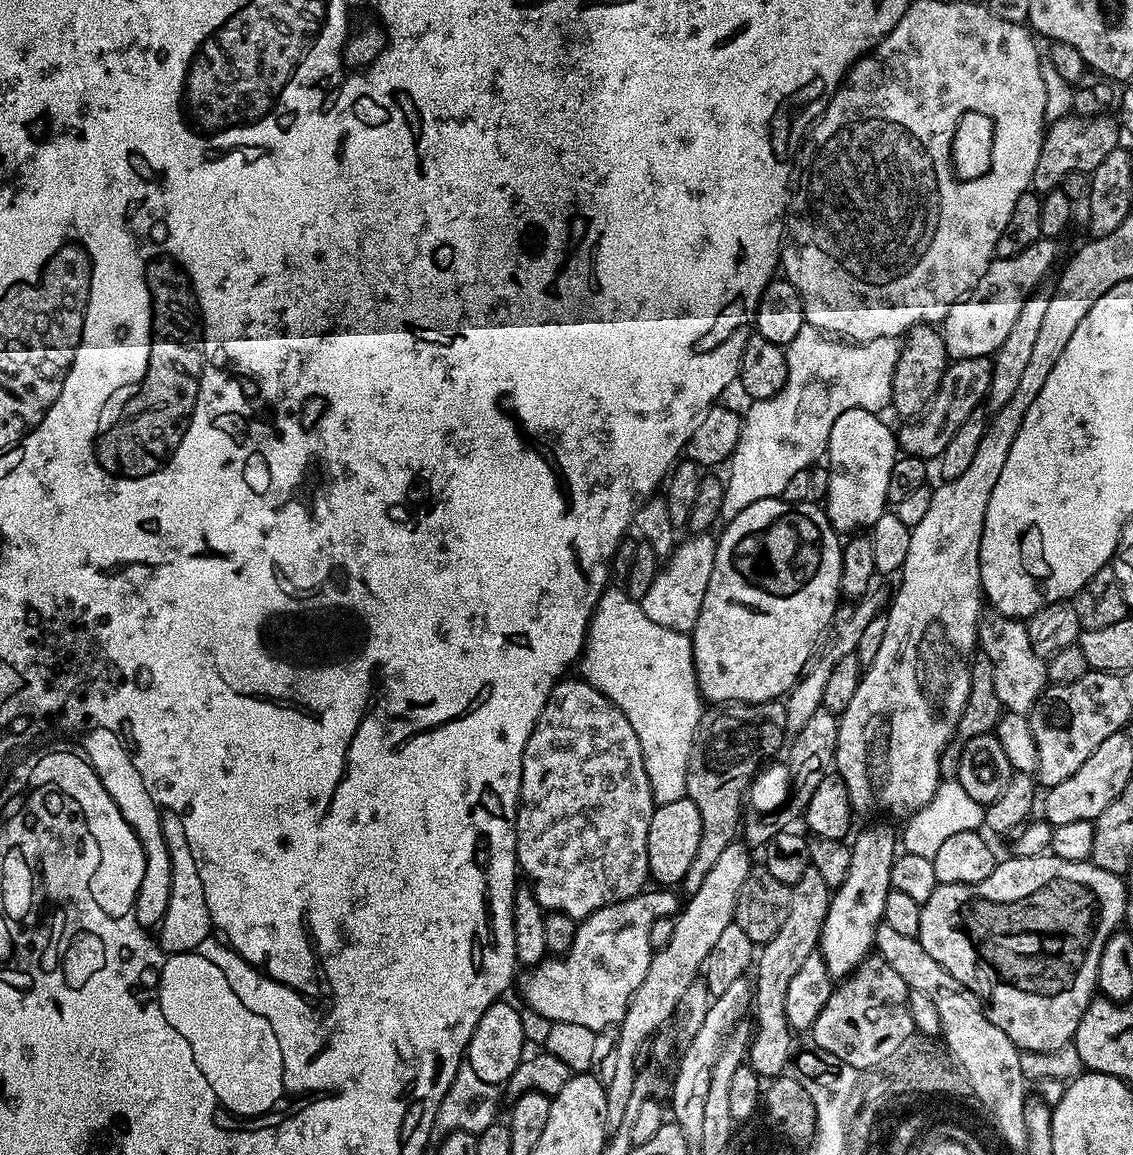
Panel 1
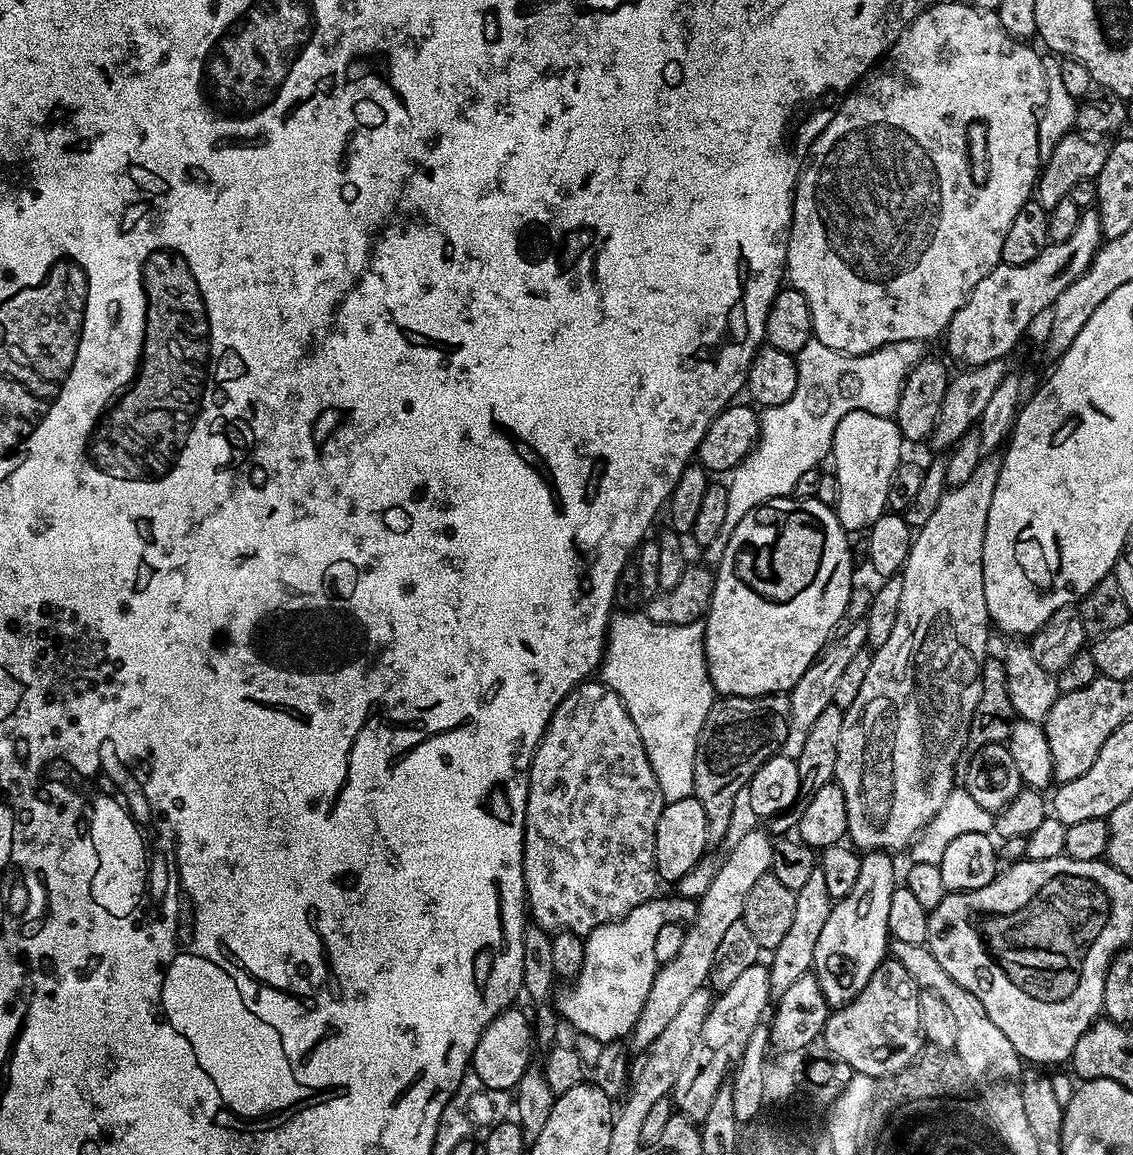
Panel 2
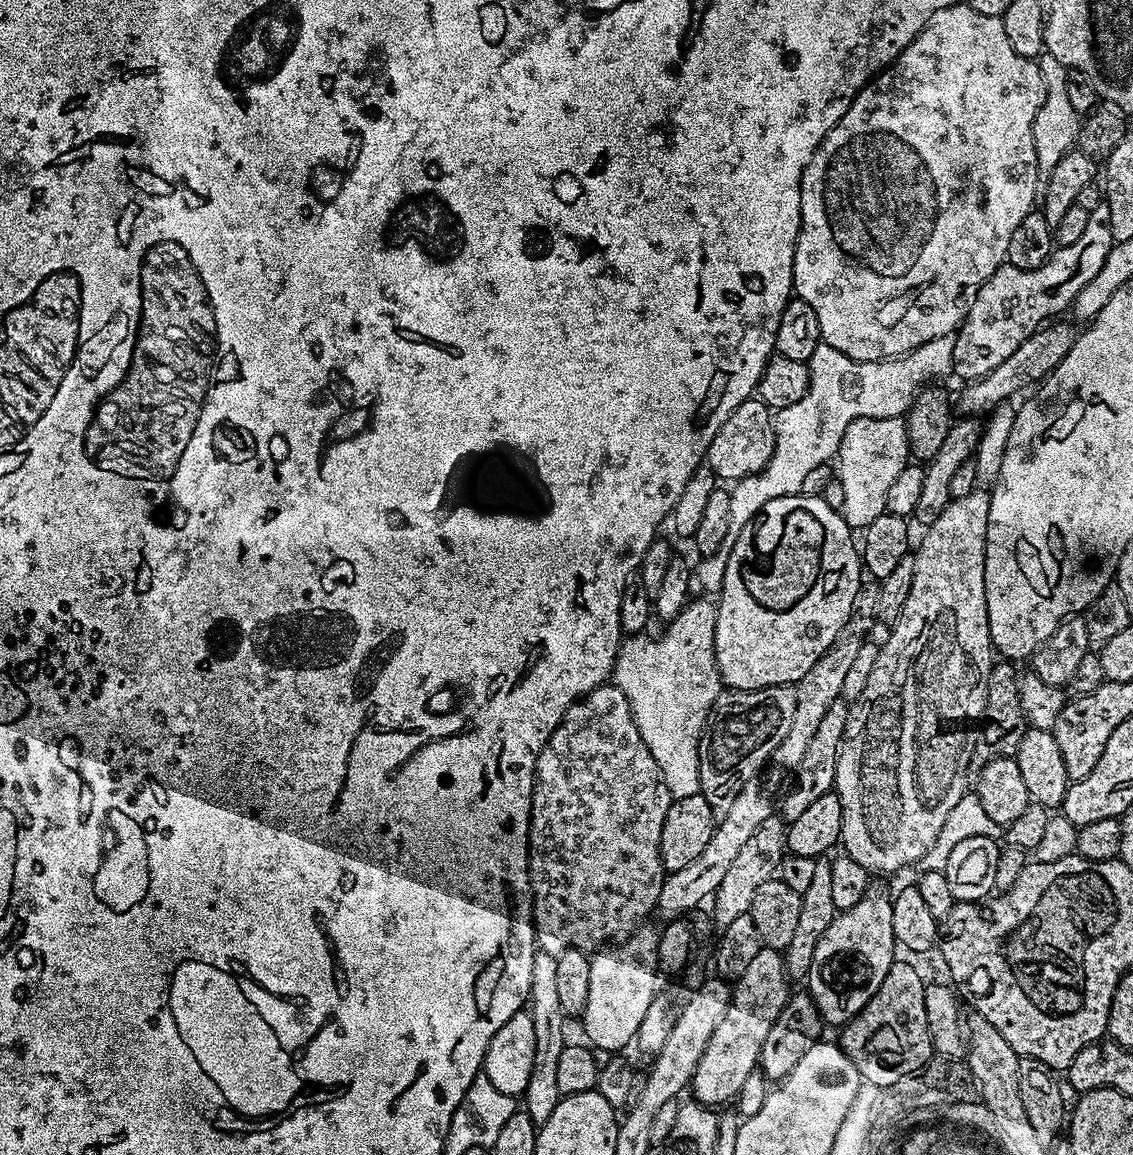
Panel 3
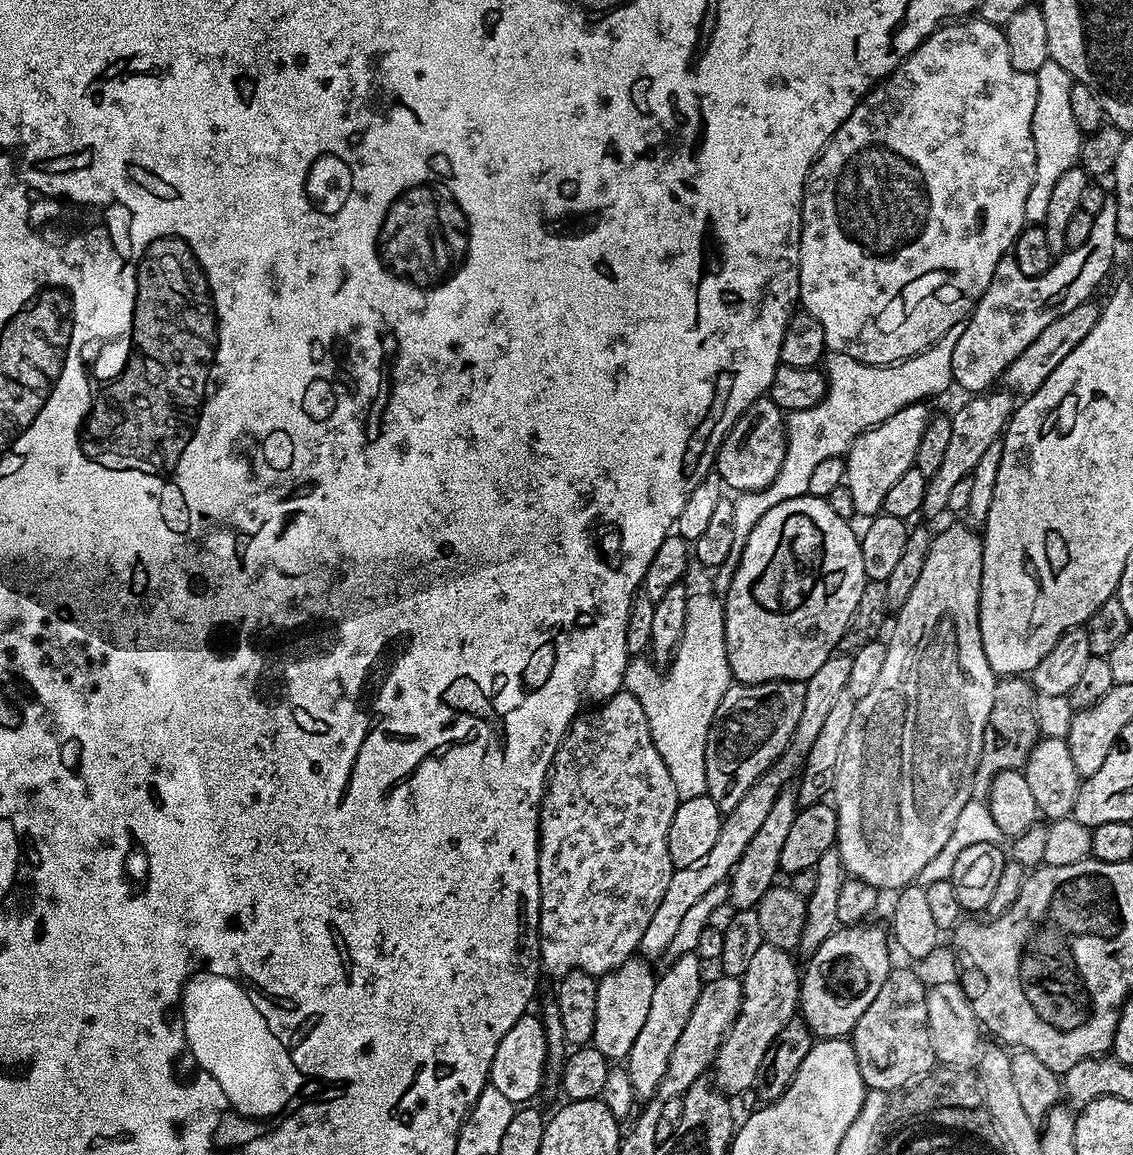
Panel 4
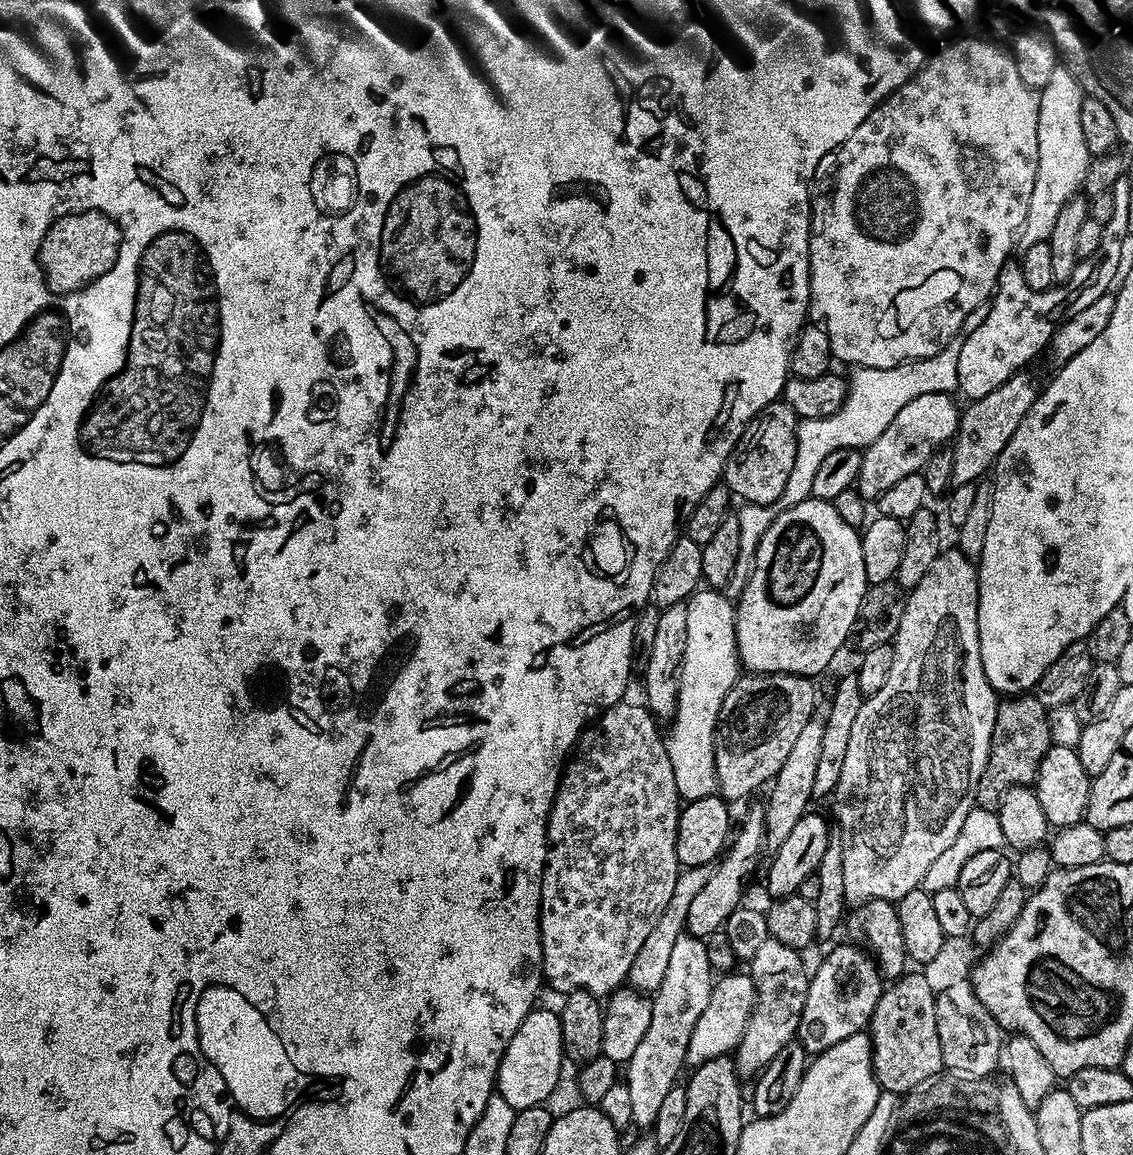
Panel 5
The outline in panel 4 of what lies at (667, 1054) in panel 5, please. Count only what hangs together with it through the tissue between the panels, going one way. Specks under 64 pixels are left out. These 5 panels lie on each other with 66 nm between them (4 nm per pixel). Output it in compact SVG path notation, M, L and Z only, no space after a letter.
M698 955L677 956L671 963L661 974L660 981L651 985L654 998L650 998L650 1014L646 1014L646 1022L642 1025L638 1038L634 1038L634 1046L630 1046L630 1054L626 1057L630 1083L634 1085L637 1097L644 1102L651 1100L658 1090L666 1074L666 1066L670 1066L670 1054L673 1053L686 1022L690 1022L690 1010L694 1010L694 1002L698 1002L702 987L702 961Z

